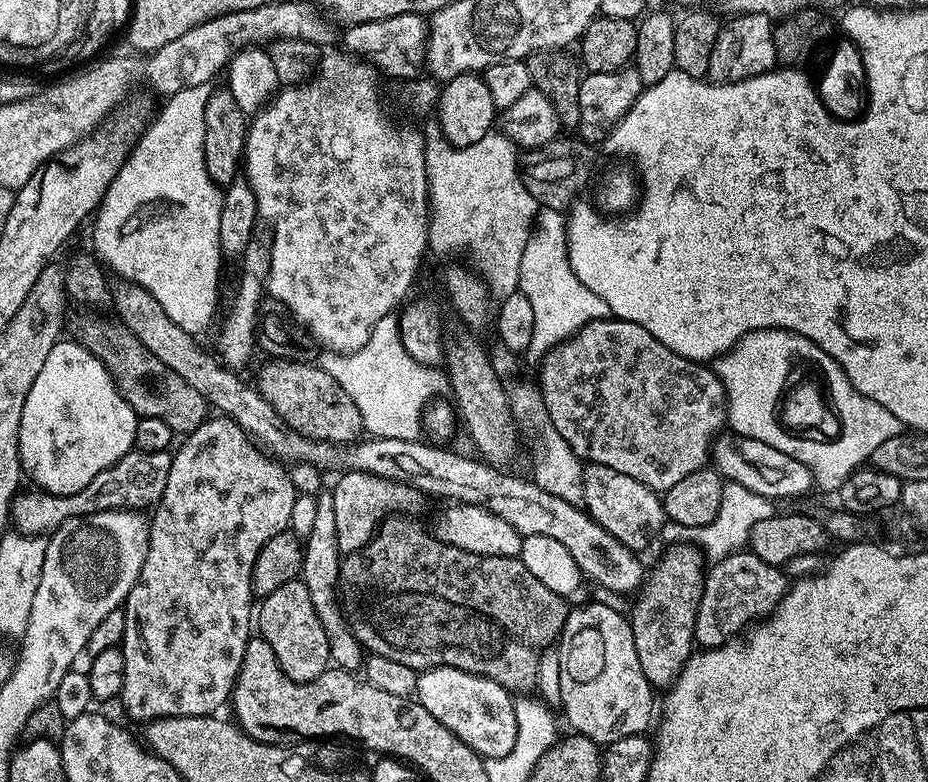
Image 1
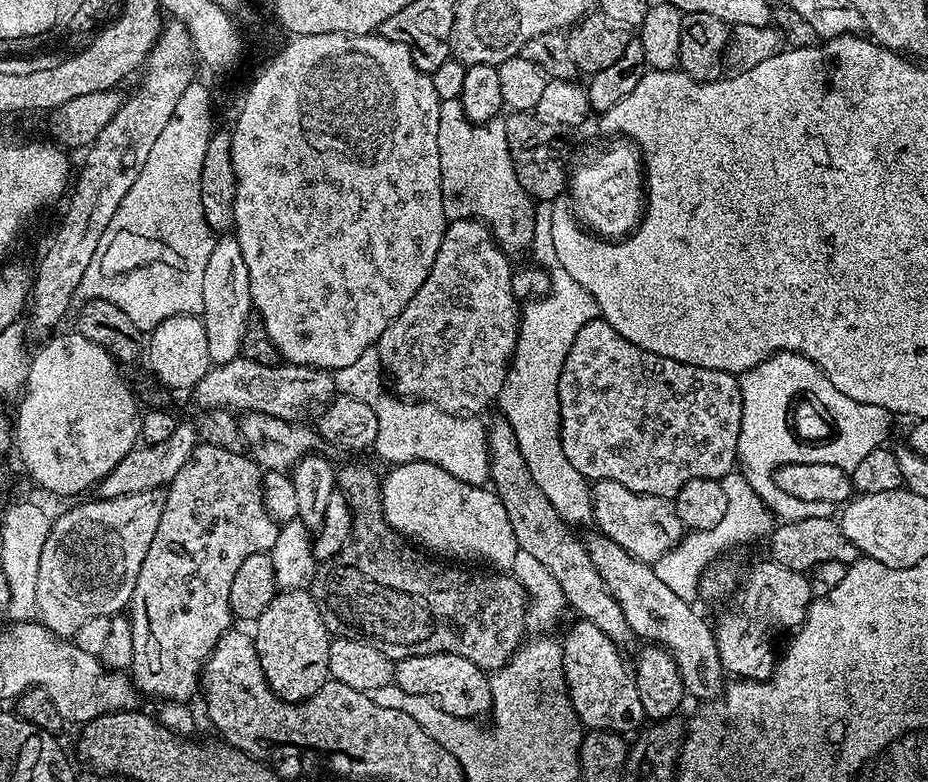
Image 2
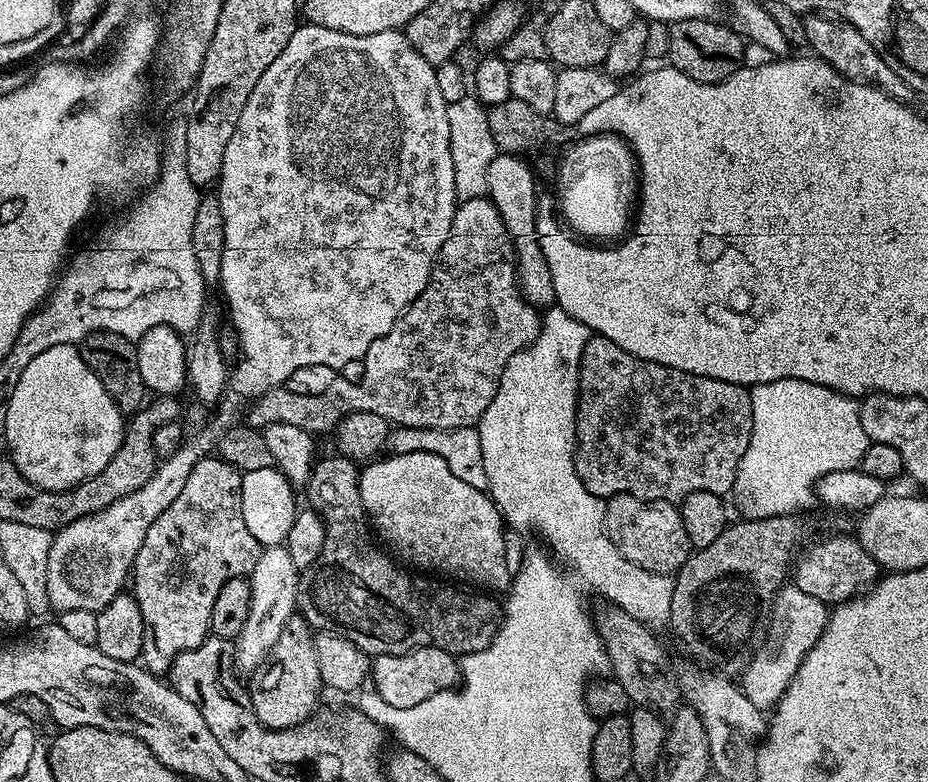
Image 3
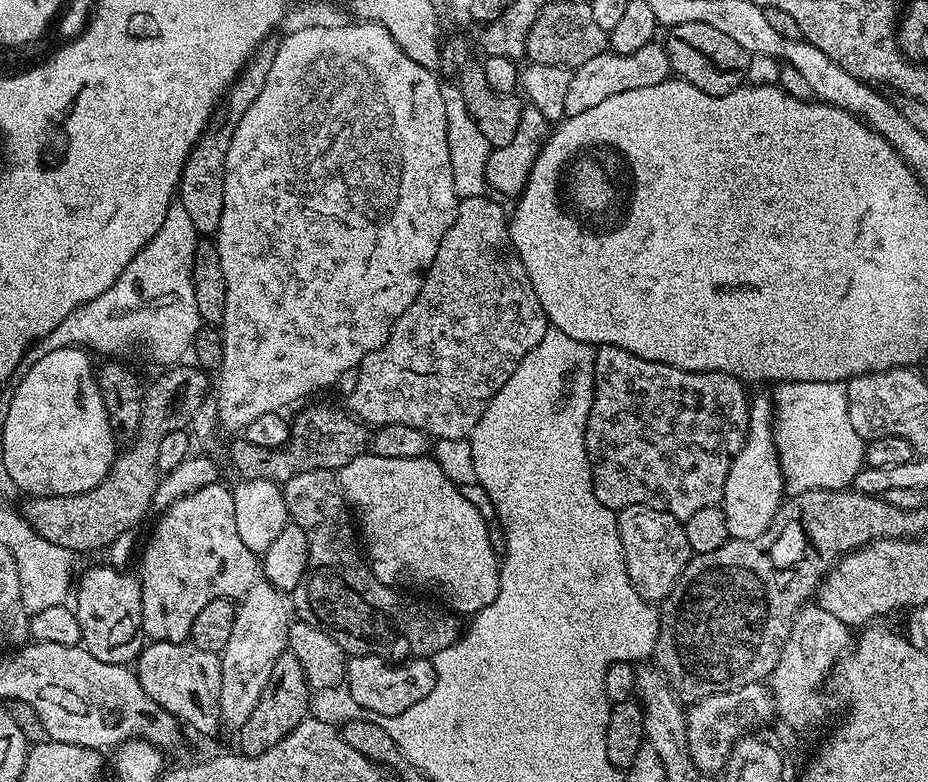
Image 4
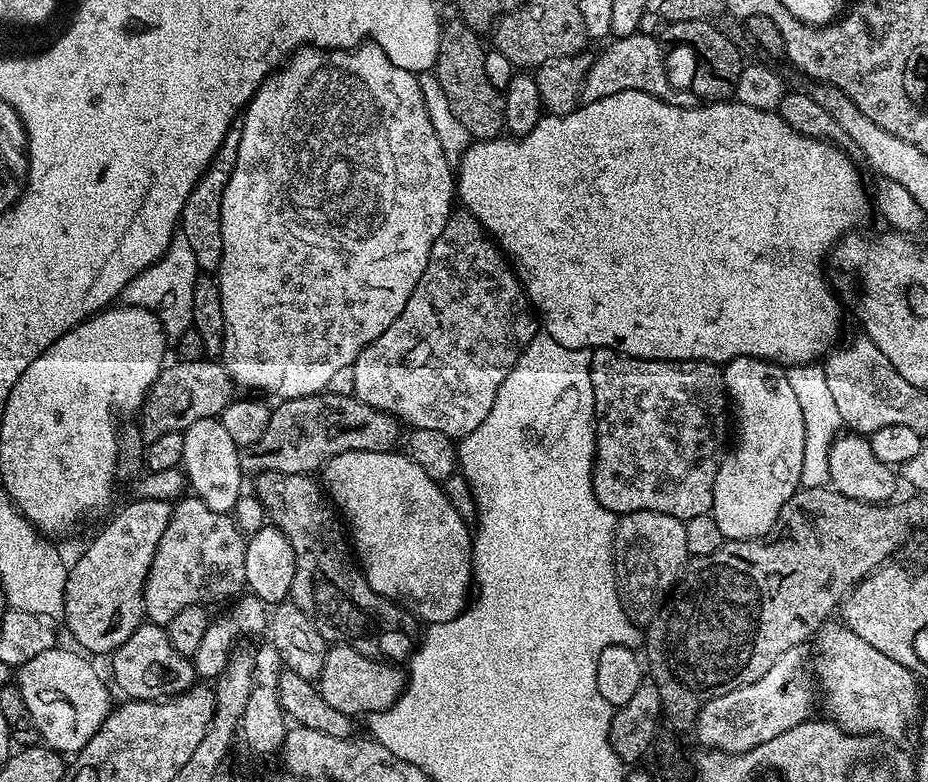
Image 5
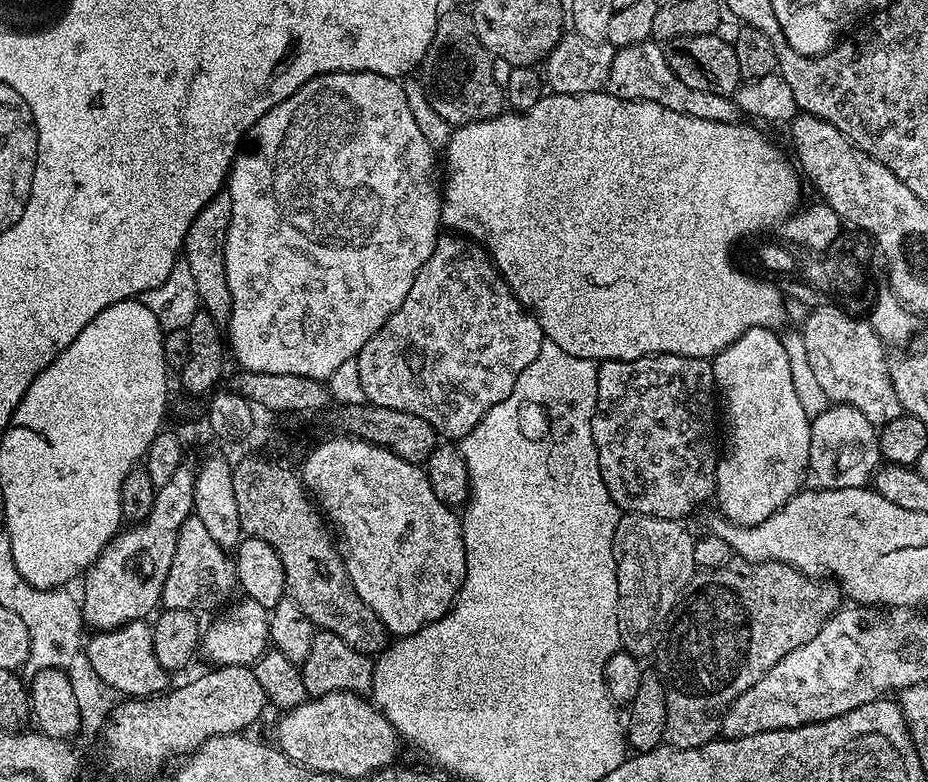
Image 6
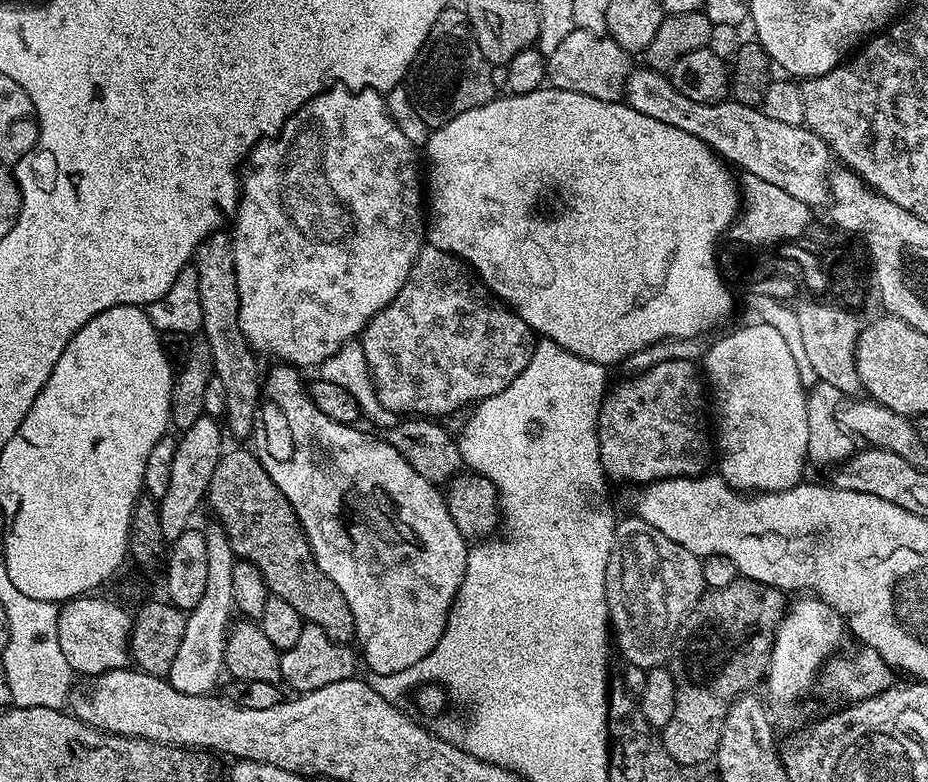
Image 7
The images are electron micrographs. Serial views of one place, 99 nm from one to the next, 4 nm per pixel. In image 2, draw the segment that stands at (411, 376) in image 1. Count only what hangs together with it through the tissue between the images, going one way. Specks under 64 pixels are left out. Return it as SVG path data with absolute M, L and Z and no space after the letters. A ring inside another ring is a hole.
M369 350L364 352L350 366L342 366L335 369L334 388L337 393L353 396L362 402L366 402L374 410L378 418L378 438L374 445L374 452L377 452L384 460L389 460L389 465L409 464L411 460L421 460L430 462L434 466L442 466L446 474L458 478L467 484L484 486L489 483L488 468L488 441L483 431L479 432L476 428L468 428L469 421L462 416L452 416L449 412L438 410L432 404L423 402L413 402L408 398L397 398L395 395L384 393L384 388L380 385L382 380L382 356L379 351Z

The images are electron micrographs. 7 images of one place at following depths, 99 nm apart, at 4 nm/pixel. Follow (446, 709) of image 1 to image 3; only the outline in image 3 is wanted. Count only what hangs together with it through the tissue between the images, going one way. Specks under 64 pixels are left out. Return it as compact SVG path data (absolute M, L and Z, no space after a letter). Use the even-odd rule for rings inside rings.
M416 648L397 656L378 656L370 664L371 687L384 702L395 708L418 706L434 694L449 691L457 683L459 674L457 657L441 648Z

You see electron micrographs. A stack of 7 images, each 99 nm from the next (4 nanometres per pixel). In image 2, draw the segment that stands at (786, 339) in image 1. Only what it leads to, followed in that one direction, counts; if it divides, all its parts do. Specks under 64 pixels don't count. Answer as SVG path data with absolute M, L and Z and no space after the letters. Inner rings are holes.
M773 352L772 355L764 359L758 366L754 366L749 372L743 373L739 377L740 389L742 390L742 426L738 434L738 450L736 459L739 467L749 486L756 491L760 497L767 497L774 488L774 473L782 464L813 464L814 462L826 462L830 466L838 466L845 470L851 470L870 454L870 450L881 447L888 436L888 427L891 426L893 417L882 406L870 406L862 402L854 402L854 398L846 398L840 390L834 390L834 386L826 378L826 374L814 362L810 362L799 352ZM794 390L812 390L814 394L822 394L824 402L828 404L830 412L834 414L840 430L840 438L832 442L832 432L830 432L830 444L816 444L816 436L800 434L796 424L790 424L786 428L784 422L784 410L786 410L786 398L794 394Z

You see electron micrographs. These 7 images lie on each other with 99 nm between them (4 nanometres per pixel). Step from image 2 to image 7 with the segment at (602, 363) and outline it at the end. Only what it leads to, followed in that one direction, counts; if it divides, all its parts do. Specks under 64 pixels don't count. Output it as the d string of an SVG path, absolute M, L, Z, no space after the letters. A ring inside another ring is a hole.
M691 360L658 362L637 371L621 384L613 383L600 406L600 417L596 423L605 477L609 481L621 480L624 484L643 486L653 484L655 480L705 475L709 471L708 463L714 460L714 440L710 435L709 417L708 420L704 417L704 396L706 400L706 384L701 369Z

